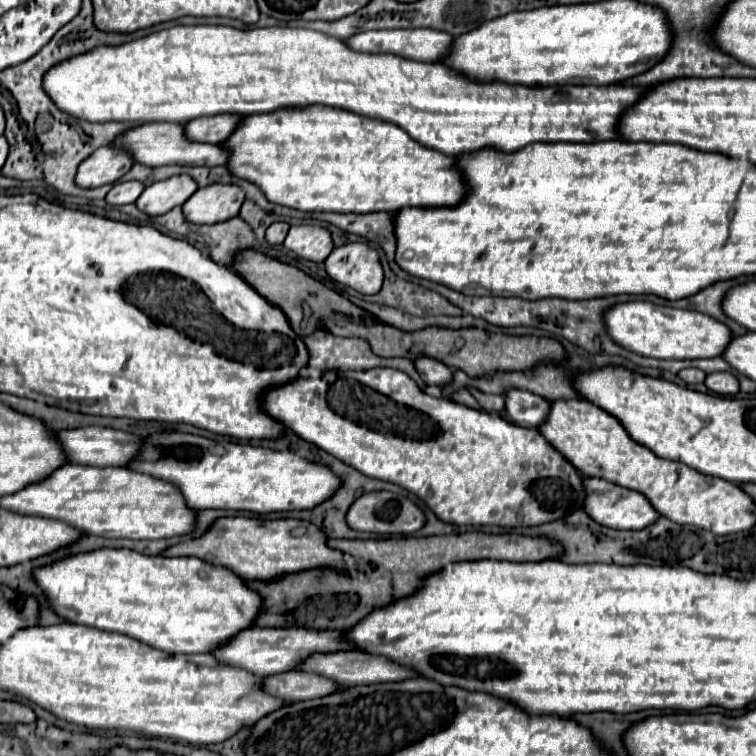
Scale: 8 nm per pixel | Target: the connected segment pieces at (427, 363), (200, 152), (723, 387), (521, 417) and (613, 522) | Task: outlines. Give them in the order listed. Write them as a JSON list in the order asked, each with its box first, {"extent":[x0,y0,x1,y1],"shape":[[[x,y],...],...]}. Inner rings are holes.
[{"extent":[414,356,450,386],"shape":[[[420,356],[414,360],[414,366],[416,366],[416,372],[420,374],[420,378],[428,384],[428,386],[444,386],[450,382],[450,368],[434,358],[428,358],[428,356]]]},{"extent":[112,122,230,166],"shape":[[[152,122],[142,124],[138,128],[128,130],[126,134],[118,136],[112,146],[126,148],[132,152],[134,160],[138,164],[146,166],[166,166],[166,164],[186,164],[186,166],[226,166],[230,152],[220,144],[204,144],[204,142],[192,142],[186,138],[184,124],[172,124],[172,122]]]},{"extent":[704,372,740,396],"shape":[[[714,372],[706,376],[704,382],[714,394],[722,394],[722,396],[734,396],[740,390],[738,378],[732,372]]]},{"extent":[504,388,550,428],"shape":[[[510,388],[504,394],[504,404],[514,424],[532,426],[532,428],[538,428],[538,424],[548,414],[548,406],[550,406],[548,400],[528,390],[518,390],[518,388]]]},{"extent":[582,476,660,530],"shape":[[[582,476],[584,488],[586,488],[586,496],[584,496],[584,512],[598,524],[608,526],[608,528],[618,528],[618,530],[642,530],[646,526],[650,526],[650,522],[654,518],[660,518],[660,514],[650,506],[650,502],[638,494],[638,492],[630,492],[626,488],[620,488],[618,484],[606,482],[602,478],[590,478],[590,476]]]}]

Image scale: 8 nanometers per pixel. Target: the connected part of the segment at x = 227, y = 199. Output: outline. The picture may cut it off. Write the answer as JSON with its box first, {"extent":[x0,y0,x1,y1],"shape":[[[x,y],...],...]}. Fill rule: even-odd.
{"extent":[184,184,246,224],"shape":[[[210,184],[186,200],[184,216],[194,224],[216,224],[238,216],[246,194],[236,184]]]}

